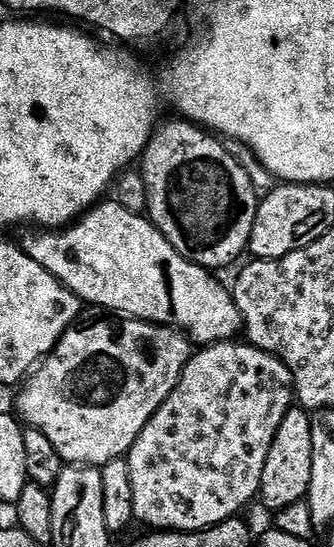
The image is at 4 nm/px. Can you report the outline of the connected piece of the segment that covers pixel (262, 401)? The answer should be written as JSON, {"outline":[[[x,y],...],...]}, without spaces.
{"outline":[[[224,341],[196,350],[185,365],[183,375],[177,381],[173,393],[169,393],[169,397],[159,406],[157,413],[153,413],[153,417],[147,422],[145,429],[141,429],[137,441],[125,456],[129,465],[129,477],[133,480],[133,509],[136,520],[140,524],[143,522],[147,529],[159,531],[205,531],[208,527],[215,527],[227,519],[236,518],[240,514],[239,510],[250,499],[254,500],[258,496],[261,469],[265,469],[265,457],[269,457],[269,445],[273,445],[273,437],[277,437],[277,429],[281,429],[281,421],[285,421],[285,413],[289,413],[296,399],[293,373],[276,355],[252,347],[246,341]]]}

